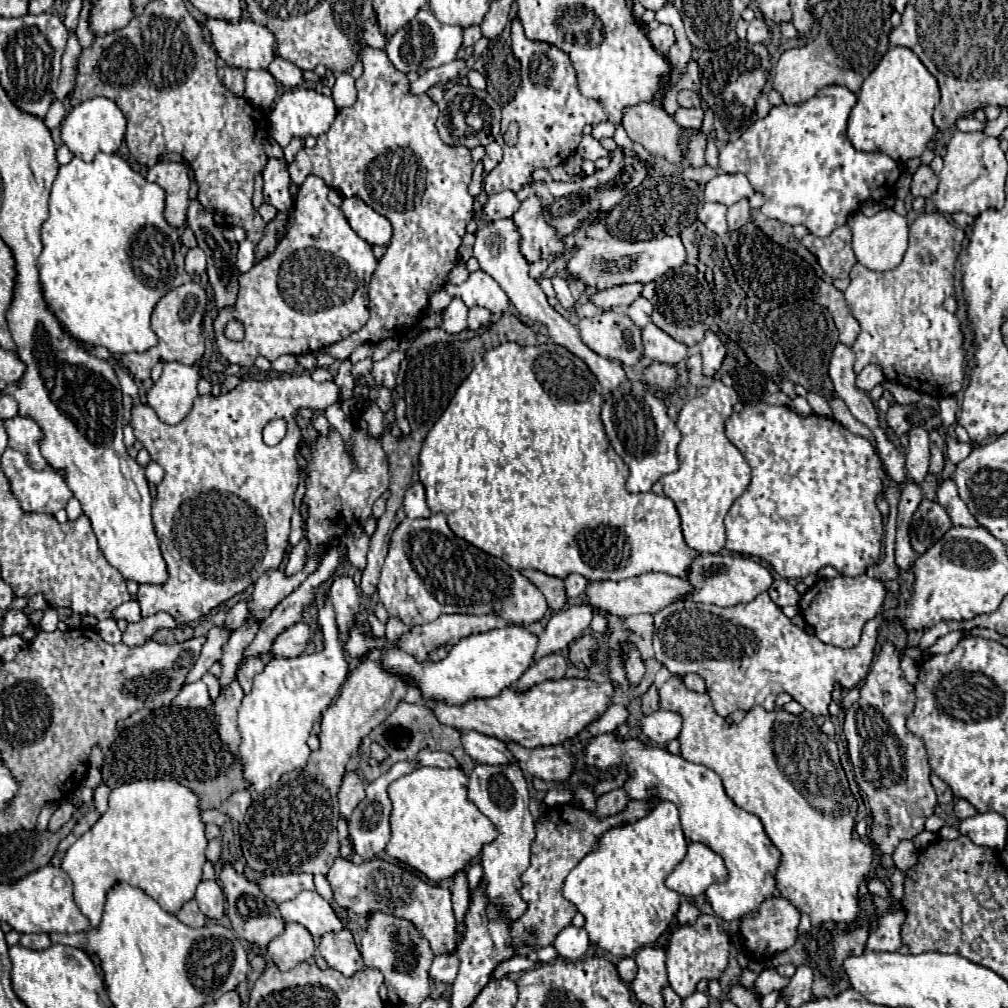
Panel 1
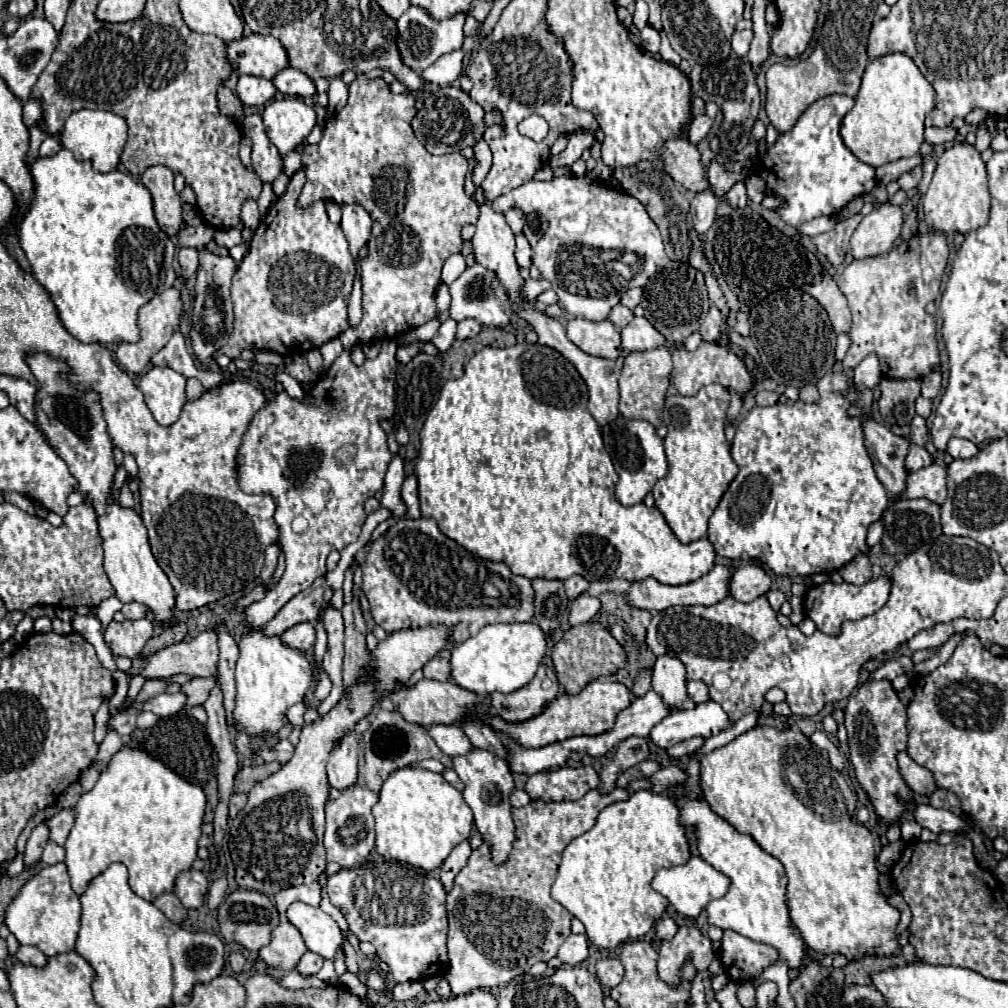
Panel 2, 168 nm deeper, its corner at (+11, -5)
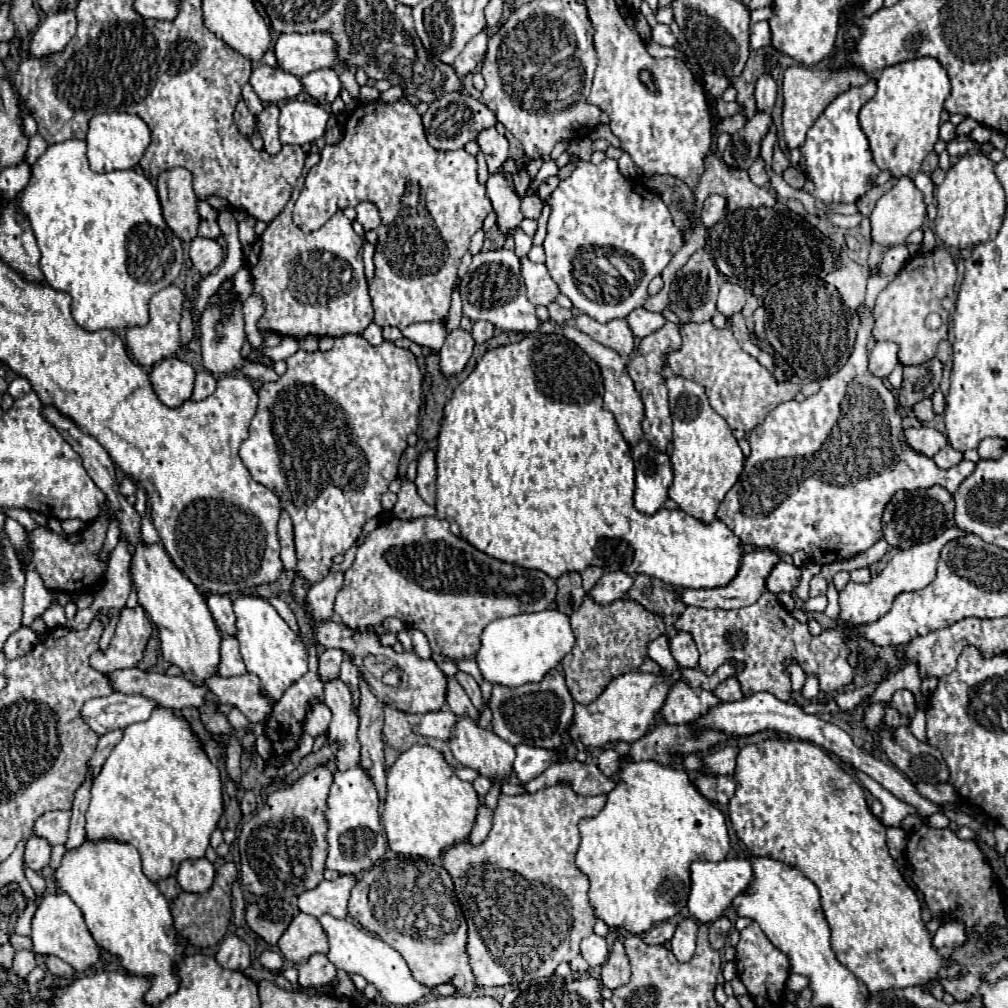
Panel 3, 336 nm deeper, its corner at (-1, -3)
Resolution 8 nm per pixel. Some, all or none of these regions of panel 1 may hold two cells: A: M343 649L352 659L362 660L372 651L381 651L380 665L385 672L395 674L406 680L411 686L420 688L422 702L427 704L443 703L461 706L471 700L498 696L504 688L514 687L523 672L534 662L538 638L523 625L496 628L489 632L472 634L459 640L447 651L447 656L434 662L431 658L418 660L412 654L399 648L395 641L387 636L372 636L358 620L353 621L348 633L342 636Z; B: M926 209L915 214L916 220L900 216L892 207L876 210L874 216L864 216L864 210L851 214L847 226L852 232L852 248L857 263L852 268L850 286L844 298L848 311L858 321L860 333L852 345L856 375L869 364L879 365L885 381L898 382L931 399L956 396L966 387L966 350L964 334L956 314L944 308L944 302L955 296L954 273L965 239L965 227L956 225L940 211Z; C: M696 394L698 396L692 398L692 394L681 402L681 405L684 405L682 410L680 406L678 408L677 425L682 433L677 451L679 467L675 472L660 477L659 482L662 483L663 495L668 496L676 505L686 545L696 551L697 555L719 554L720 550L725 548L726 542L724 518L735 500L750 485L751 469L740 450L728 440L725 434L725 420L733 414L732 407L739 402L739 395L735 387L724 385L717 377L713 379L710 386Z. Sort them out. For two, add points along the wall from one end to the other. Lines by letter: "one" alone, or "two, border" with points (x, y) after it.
A: one
B: two, border (910, 220), (907, 250), (897, 265), (892, 269), (874, 270), (857, 263)
C: one

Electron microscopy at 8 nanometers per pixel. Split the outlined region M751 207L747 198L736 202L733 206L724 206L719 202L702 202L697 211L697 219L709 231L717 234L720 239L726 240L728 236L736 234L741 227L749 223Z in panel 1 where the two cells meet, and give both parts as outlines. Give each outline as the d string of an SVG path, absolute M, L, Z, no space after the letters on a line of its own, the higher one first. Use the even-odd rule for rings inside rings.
M743 198L740 202L736 202L733 206L727 207L727 235L736 234L741 227L749 223L751 215L751 207L747 198Z
M702 202L697 211L697 219L704 224L709 231L717 234L720 239L728 238L727 231L727 206L719 202Z

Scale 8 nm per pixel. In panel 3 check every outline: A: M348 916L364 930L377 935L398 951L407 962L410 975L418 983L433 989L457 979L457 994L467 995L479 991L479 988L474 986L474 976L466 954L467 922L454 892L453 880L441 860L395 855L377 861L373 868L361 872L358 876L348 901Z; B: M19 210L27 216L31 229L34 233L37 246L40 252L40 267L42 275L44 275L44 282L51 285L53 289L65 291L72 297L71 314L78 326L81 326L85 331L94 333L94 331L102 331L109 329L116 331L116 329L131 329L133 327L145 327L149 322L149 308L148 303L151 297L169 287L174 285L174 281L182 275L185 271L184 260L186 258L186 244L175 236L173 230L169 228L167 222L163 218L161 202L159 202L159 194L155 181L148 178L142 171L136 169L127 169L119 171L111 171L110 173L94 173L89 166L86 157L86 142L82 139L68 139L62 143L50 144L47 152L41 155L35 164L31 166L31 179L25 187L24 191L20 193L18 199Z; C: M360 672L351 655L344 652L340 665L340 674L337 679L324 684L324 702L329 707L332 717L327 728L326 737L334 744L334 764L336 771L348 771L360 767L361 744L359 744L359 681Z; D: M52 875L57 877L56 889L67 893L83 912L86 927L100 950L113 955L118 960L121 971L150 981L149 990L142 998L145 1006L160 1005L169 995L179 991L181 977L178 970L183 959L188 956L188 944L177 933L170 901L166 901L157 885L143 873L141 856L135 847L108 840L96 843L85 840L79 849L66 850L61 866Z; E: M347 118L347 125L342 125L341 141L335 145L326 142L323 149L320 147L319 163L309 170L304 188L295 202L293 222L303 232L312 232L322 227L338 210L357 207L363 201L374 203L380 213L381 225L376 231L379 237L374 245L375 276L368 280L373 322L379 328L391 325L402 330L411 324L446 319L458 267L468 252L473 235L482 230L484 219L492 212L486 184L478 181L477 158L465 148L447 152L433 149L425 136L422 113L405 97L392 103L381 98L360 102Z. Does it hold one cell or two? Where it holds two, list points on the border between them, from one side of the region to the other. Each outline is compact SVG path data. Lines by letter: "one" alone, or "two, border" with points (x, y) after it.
A: one
B: one
C: two, border (338, 677), (349, 691), (357, 704)
D: one
E: one

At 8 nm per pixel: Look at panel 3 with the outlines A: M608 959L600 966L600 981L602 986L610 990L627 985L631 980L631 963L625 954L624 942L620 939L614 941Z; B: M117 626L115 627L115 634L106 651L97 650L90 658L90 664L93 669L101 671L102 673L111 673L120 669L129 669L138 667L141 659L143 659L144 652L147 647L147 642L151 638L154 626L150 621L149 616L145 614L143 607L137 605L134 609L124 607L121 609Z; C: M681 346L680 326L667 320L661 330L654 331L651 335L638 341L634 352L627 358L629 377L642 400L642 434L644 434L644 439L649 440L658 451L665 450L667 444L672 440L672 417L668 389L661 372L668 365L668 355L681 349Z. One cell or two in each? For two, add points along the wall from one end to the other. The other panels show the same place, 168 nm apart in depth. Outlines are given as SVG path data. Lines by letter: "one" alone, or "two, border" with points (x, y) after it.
A: one
B: one
C: one

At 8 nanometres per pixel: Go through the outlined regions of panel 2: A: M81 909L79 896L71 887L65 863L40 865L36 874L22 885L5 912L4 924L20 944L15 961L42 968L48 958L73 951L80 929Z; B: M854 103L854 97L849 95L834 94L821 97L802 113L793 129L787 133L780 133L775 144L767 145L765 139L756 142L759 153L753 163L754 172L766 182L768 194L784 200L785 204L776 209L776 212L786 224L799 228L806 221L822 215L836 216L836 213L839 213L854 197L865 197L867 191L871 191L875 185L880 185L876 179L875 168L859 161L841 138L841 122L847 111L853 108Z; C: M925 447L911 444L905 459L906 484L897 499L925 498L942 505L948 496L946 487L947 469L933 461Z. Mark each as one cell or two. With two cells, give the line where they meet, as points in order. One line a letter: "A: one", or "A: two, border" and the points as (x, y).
A: two, border (20, 945), (36, 946), (48, 957)
B: one
C: two, border (933, 462), (923, 468), (906, 472)

